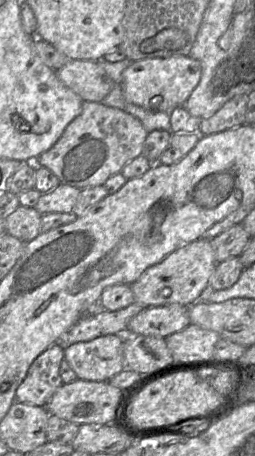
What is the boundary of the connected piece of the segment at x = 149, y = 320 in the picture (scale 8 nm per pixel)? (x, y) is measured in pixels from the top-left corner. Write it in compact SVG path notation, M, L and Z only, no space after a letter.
M179 304L144 308L128 323L131 336L157 336L166 338L191 324L189 307Z

